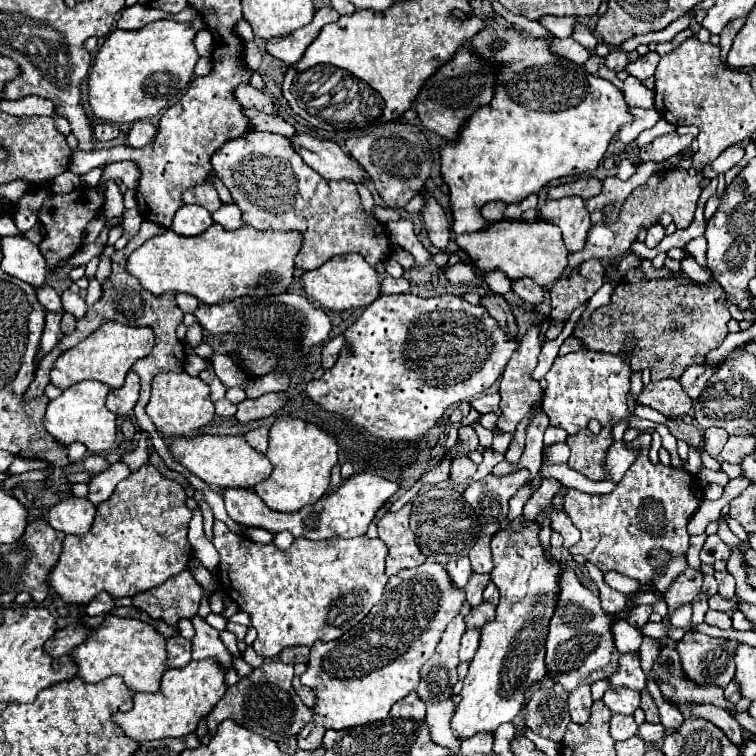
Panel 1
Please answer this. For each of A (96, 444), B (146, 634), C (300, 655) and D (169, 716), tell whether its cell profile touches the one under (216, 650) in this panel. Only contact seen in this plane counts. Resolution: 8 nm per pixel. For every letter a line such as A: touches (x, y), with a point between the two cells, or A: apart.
A: apart
B: apart
C: apart
D: touches (214, 658)

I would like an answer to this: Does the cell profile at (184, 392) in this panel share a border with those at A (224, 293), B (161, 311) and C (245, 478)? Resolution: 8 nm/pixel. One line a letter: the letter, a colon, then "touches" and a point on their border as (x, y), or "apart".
A: apart
B: touches (149, 399)
C: touches (185, 435)

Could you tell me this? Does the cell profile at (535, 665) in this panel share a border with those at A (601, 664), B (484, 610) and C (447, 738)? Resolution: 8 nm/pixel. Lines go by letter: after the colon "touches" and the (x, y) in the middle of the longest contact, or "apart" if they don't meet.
A: touches (552, 617)
B: touches (490, 620)
C: touches (450, 724)

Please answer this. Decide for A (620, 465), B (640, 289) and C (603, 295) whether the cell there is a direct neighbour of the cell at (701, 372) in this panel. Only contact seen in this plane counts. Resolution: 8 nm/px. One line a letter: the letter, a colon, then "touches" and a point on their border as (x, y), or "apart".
A: apart
B: touches (689, 367)
C: apart

